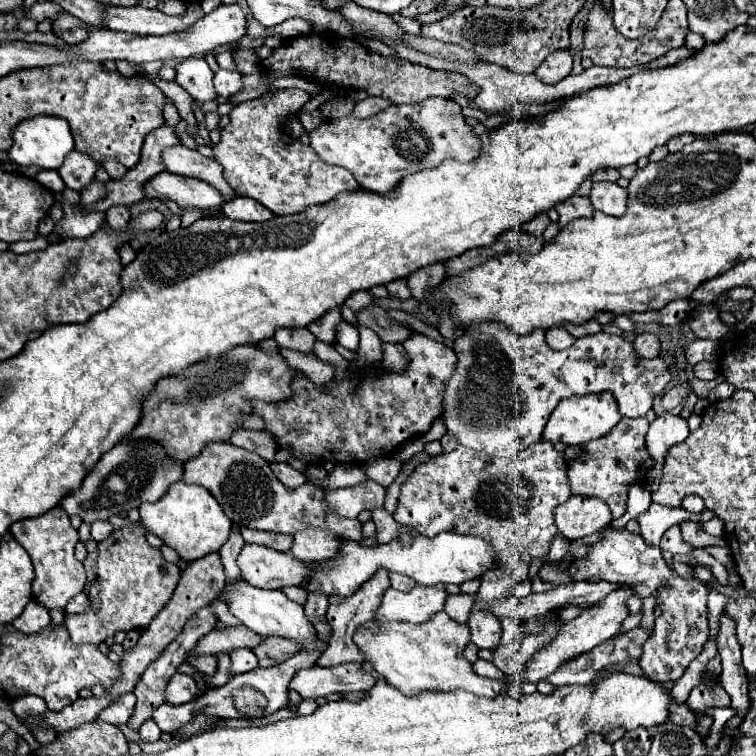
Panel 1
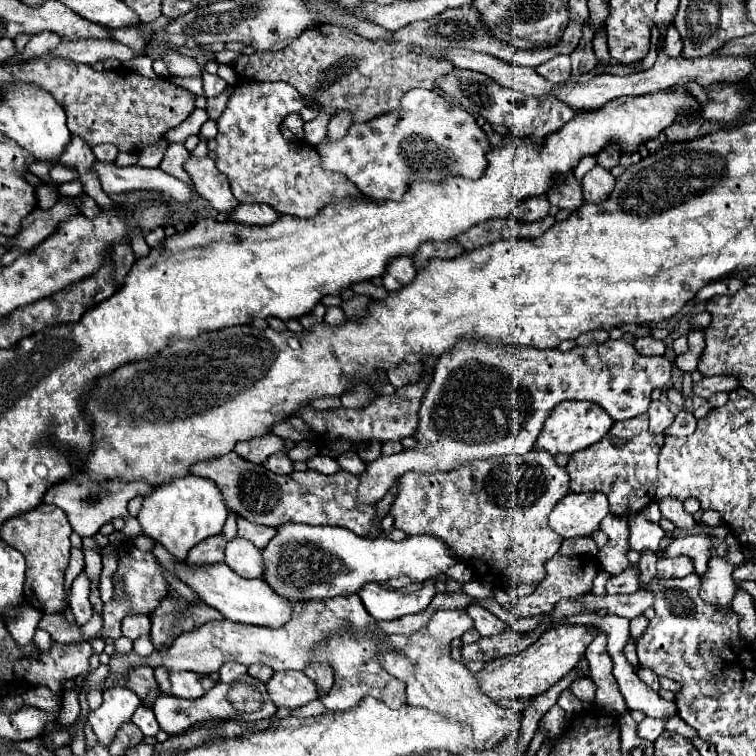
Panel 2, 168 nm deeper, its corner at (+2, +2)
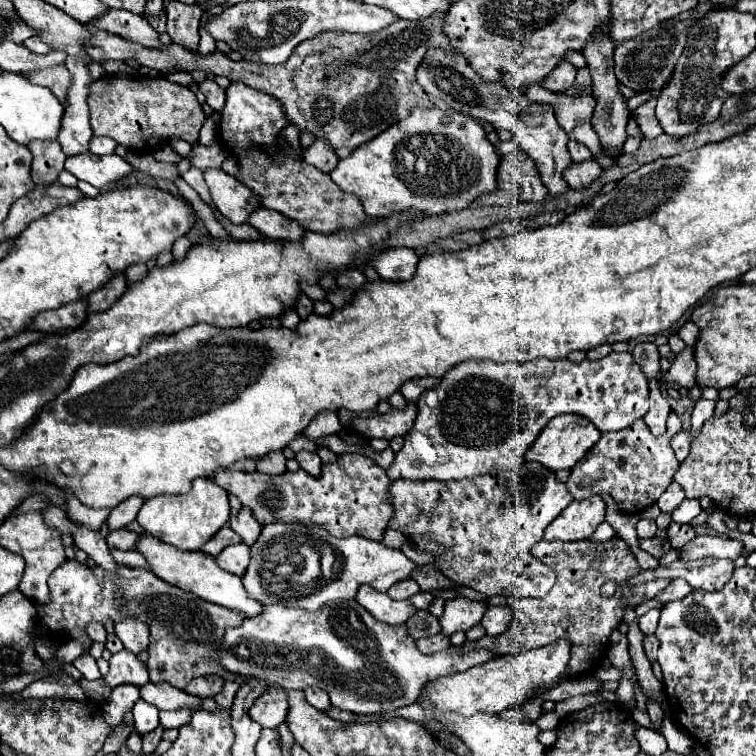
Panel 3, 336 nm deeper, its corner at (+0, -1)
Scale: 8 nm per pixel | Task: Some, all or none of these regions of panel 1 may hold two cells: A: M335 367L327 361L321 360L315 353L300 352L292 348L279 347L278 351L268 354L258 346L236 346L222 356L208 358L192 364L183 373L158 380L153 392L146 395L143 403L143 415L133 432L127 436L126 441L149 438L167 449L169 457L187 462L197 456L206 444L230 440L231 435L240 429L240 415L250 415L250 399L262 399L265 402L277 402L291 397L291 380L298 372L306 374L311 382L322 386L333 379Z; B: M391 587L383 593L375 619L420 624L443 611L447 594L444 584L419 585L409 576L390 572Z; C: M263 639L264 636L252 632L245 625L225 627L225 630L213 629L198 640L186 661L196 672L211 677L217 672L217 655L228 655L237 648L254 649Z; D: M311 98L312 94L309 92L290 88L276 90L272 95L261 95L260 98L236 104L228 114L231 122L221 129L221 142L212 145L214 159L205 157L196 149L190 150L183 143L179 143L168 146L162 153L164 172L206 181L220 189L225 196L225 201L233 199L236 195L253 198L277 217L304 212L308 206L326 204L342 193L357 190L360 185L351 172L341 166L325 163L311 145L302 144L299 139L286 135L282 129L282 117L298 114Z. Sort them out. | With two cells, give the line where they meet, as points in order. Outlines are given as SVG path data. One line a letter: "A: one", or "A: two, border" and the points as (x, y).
A: two, border (278, 351), (282, 358), (298, 371)
B: two, border (415, 582), (407, 592), (391, 587)
C: two, border (189, 654), (203, 654), (216, 655)
D: two, border (214, 158), (222, 168), (224, 180), (236, 194)

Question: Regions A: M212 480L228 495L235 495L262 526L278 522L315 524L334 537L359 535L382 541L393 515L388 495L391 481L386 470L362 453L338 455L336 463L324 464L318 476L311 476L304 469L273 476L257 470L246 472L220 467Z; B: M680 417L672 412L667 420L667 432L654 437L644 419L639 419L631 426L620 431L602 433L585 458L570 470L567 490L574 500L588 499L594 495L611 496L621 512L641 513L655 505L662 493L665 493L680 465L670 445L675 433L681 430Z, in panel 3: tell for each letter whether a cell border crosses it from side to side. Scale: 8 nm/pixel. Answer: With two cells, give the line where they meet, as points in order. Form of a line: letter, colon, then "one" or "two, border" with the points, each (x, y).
A: one
B: one

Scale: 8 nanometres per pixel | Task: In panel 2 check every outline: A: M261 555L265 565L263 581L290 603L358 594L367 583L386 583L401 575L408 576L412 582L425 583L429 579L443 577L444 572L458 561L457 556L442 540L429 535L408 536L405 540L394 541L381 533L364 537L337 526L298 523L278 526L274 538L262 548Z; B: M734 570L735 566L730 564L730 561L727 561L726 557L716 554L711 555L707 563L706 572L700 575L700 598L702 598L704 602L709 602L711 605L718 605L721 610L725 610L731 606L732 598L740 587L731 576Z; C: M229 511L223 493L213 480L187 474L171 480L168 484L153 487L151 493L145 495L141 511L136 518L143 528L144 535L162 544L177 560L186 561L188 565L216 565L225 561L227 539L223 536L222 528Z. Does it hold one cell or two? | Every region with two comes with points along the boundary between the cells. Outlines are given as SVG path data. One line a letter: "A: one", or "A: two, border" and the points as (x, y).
A: one
B: one
C: two, border (221, 533), (205, 537), (199, 541), (188, 552), (186, 560)

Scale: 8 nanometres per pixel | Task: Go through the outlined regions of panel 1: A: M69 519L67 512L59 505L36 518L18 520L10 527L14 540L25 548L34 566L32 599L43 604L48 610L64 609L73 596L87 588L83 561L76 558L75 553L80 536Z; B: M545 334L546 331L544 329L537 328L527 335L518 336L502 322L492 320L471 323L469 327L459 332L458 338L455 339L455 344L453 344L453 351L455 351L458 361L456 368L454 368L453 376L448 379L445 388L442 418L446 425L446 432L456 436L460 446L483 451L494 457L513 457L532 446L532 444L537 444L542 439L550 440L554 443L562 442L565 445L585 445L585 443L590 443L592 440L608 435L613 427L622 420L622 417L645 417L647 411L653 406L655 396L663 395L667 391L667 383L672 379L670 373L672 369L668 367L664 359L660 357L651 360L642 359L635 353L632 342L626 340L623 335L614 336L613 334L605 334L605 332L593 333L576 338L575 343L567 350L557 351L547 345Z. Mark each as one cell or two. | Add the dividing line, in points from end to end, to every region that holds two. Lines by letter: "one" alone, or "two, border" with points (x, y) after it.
A: one
B: two, border (622, 416), (608, 390), (565, 397), (550, 412), (542, 438)

